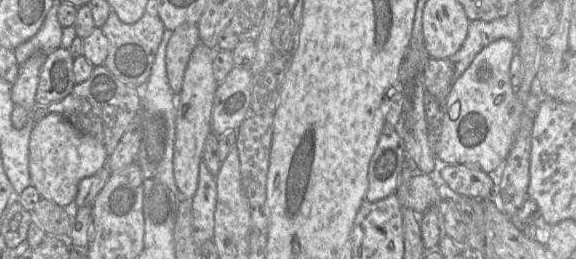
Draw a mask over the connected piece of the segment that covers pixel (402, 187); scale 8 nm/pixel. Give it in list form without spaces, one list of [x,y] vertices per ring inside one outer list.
[[[422,174],[412,177],[409,182],[399,181],[398,189],[395,194],[397,195],[400,205],[407,206],[410,209],[412,209],[415,212],[415,214],[419,214],[420,220],[422,215],[428,209],[437,205],[441,201],[441,196],[439,194],[438,186],[428,174]]]

